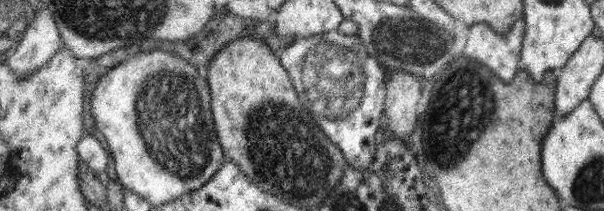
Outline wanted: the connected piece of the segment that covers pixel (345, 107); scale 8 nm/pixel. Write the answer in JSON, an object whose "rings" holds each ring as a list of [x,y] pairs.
{"rings":[[[337,30],[287,43],[279,62],[288,72],[300,103],[326,136],[341,147],[347,164],[354,170],[368,170],[375,158],[374,136],[385,109],[385,80],[389,70],[368,54],[357,34],[346,36]]]}

